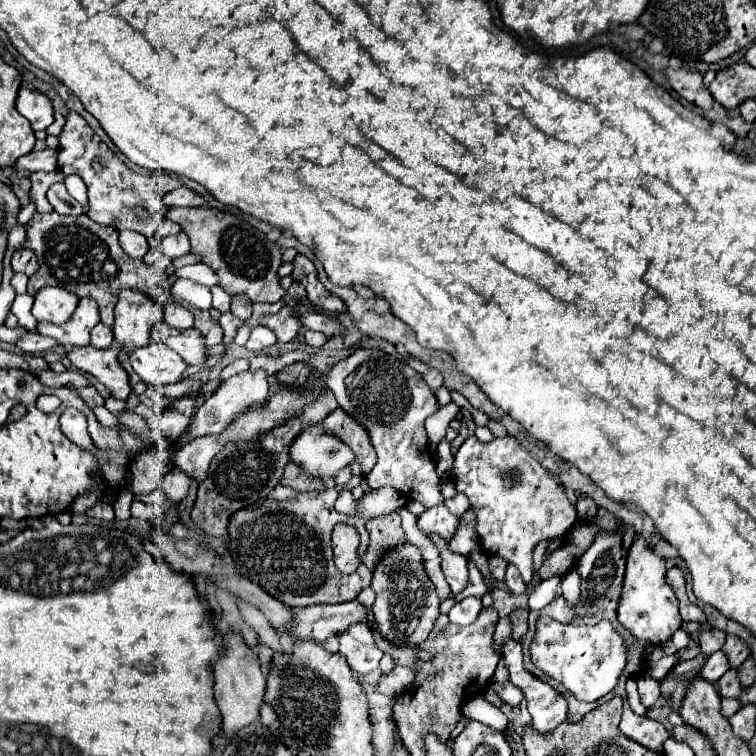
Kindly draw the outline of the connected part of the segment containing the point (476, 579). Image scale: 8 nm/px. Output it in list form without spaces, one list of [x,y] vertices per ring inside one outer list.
[[[467,560],[467,568],[469,568],[469,584],[467,584],[467,588],[463,592],[459,592],[455,596],[455,600],[463,600],[463,598],[473,596],[473,594],[481,594],[483,596],[487,592],[487,586],[483,584],[483,576],[477,570],[477,566],[475,566],[473,560]]]

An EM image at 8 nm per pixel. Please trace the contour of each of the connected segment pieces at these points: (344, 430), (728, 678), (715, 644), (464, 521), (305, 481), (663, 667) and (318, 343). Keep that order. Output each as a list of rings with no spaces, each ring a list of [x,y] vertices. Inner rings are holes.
[[[333,410],[333,414],[329,414],[329,418],[323,422],[323,430],[339,436],[355,452],[357,462],[363,466],[365,474],[375,466],[375,450],[369,442],[369,434],[365,434],[365,428],[359,422],[353,422],[345,410]]]
[[[727,670],[727,674],[715,684],[719,688],[719,694],[721,696],[731,696],[731,698],[739,698],[741,692],[745,690],[743,684],[739,682],[739,676],[737,676],[737,670]]]
[[[711,628],[711,630],[703,630],[701,636],[699,636],[699,646],[701,646],[701,652],[703,654],[713,654],[717,650],[721,650],[721,646],[725,644],[725,632],[723,630],[717,630],[717,628]]]
[[[469,508],[465,514],[459,516],[461,518],[461,526],[457,528],[457,534],[453,536],[449,548],[457,554],[471,554],[475,548],[479,548],[479,538],[477,532],[473,530],[475,526],[475,518],[473,518],[473,508]]]
[[[287,464],[285,466],[285,472],[281,476],[281,486],[289,486],[289,488],[295,488],[295,490],[301,490],[301,492],[307,492],[307,490],[323,490],[321,482],[317,482],[315,478],[307,478],[299,466],[295,464]]]
[[[665,655],[663,658],[655,662],[647,672],[655,680],[661,681],[674,666],[674,662],[676,662],[674,655]]]
[[[307,330],[305,332],[305,342],[313,348],[321,348],[327,342],[327,336],[321,334],[321,332],[315,332],[315,330]]]

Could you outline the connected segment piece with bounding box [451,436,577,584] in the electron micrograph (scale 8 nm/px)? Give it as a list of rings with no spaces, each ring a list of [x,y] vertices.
[[[513,436],[487,444],[467,438],[455,454],[451,480],[457,492],[465,492],[477,510],[477,532],[487,554],[497,554],[515,564],[529,584],[533,580],[533,548],[545,538],[563,536],[577,520],[575,506],[565,496],[559,476],[543,468]]]

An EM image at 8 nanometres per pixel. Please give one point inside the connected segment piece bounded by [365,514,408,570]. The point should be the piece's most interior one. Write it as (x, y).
(386, 531)

